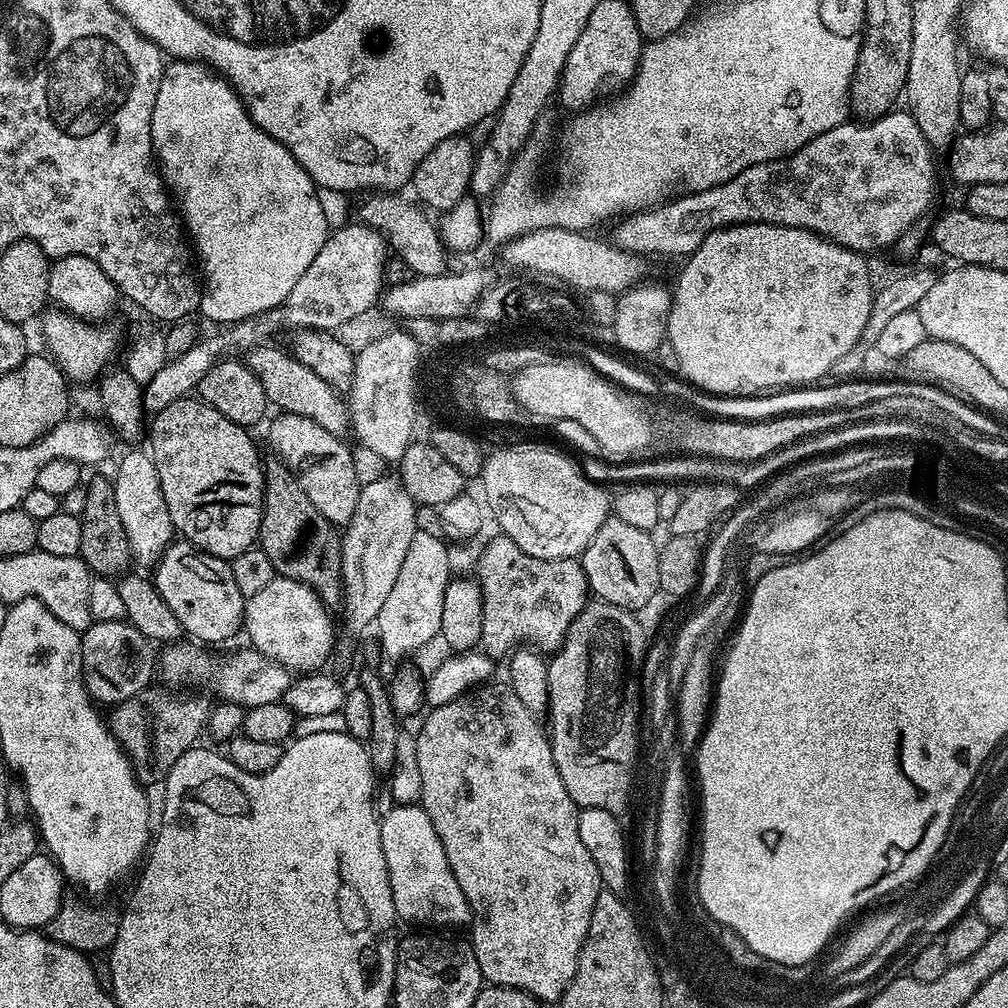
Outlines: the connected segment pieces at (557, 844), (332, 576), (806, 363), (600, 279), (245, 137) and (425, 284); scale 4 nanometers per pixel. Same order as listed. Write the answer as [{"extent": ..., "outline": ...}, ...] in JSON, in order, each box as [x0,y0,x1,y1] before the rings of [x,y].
[{"extent":[415,686,602,1002],"outline":[[[480,686],[463,696],[454,698],[442,706],[432,708],[429,716],[425,718],[420,732],[415,733],[417,740],[417,756],[419,773],[422,774],[422,790],[419,803],[423,805],[438,838],[441,839],[442,849],[446,852],[450,870],[458,885],[465,894],[466,902],[472,911],[470,923],[470,943],[474,954],[478,958],[480,973],[489,985],[500,985],[506,988],[517,988],[526,991],[538,1002],[544,1000],[559,1001],[564,995],[566,986],[574,978],[574,970],[578,966],[578,954],[584,945],[584,939],[588,936],[590,926],[590,914],[594,910],[594,902],[602,891],[598,866],[590,858],[590,850],[582,846],[582,834],[578,834],[578,818],[580,812],[576,804],[566,794],[566,786],[562,786],[562,774],[558,774],[558,766],[554,762],[552,742],[548,739],[545,729],[537,722],[537,717],[532,715],[526,706],[518,700],[512,689],[488,688],[492,686]]]},{"extent":[258,456,343,608],"outline":[[[275,456],[263,461],[264,466],[264,504],[259,534],[258,546],[269,558],[277,575],[288,579],[300,581],[311,587],[327,608],[339,607],[343,601],[341,586],[341,550],[340,538],[335,527],[328,519],[323,518],[314,504],[310,502],[304,491],[297,485],[295,473],[289,471],[287,466]]]},{"extent":[667,224,872,396],"outline":[[[735,224],[729,228],[714,230],[692,251],[692,255],[683,261],[684,269],[676,280],[672,292],[672,309],[668,315],[667,340],[673,344],[680,363],[679,375],[689,385],[701,392],[711,392],[714,396],[750,396],[764,394],[769,390],[784,390],[789,386],[812,386],[823,381],[827,372],[835,369],[836,363],[846,353],[857,347],[856,343],[864,340],[866,322],[872,309],[872,276],[868,273],[868,264],[863,255],[849,248],[827,240],[805,228],[791,228],[781,224]]]},{"extent":[500,227,644,296],"outline":[[[544,227],[508,241],[500,252],[503,262],[512,268],[538,272],[540,276],[558,277],[565,285],[588,294],[603,291],[617,296],[641,281],[644,266],[639,255],[624,252],[607,241],[604,243],[590,236],[577,229]]]},{"extent":[150,59,330,326],"outline":[[[173,59],[171,63],[165,67],[164,77],[162,78],[162,86],[158,86],[158,98],[154,98],[154,114],[152,115],[152,121],[150,122],[150,130],[152,131],[152,151],[155,159],[158,161],[158,171],[162,177],[163,183],[170,189],[171,195],[174,197],[175,203],[178,205],[178,212],[182,217],[183,227],[186,229],[187,235],[190,237],[191,243],[194,245],[194,252],[198,257],[199,267],[200,264],[204,267],[204,276],[202,272],[202,280],[204,285],[200,298],[200,307],[198,309],[199,315],[202,314],[206,319],[213,320],[214,323],[220,324],[216,326],[227,326],[229,324],[237,323],[239,320],[248,319],[251,316],[262,315],[263,312],[270,311],[270,309],[274,307],[278,307],[278,305],[281,304],[290,294],[290,290],[293,289],[298,278],[306,272],[306,268],[310,266],[310,262],[317,257],[318,250],[321,250],[323,243],[326,242],[330,233],[328,223],[326,222],[326,214],[322,214],[322,206],[318,202],[318,185],[312,181],[310,174],[306,174],[306,170],[302,170],[302,166],[298,162],[298,158],[294,158],[294,154],[290,154],[290,150],[286,150],[286,146],[282,146],[282,142],[278,142],[275,138],[273,138],[273,136],[263,132],[263,130],[261,130],[260,127],[252,121],[252,119],[248,116],[246,106],[240,101],[240,96],[236,93],[236,89],[232,87],[231,83],[229,83],[225,77],[221,76],[215,68],[210,68],[207,64],[199,60]]]},{"extent":[382,268,490,322],"outline":[[[468,268],[465,272],[447,270],[436,277],[413,275],[405,284],[393,284],[383,293],[382,306],[392,316],[400,320],[430,320],[437,322],[464,316],[475,305],[479,296],[490,284],[490,278],[476,268]]]}]

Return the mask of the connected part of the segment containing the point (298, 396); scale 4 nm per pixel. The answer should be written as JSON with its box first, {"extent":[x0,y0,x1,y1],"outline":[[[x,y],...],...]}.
{"extent":[246,342,349,434],"outline":[[[265,342],[246,352],[246,363],[250,370],[262,382],[262,390],[266,390],[266,398],[273,409],[280,412],[298,414],[302,418],[310,418],[318,422],[326,430],[337,434],[349,431],[348,405],[345,397],[331,388],[314,370],[302,362],[298,362],[291,351],[283,352],[275,348],[272,342]]]}

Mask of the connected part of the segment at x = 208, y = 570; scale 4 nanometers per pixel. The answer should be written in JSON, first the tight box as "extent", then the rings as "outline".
{"extent":[154,538,246,645],"outline":[[[180,538],[169,544],[154,565],[154,583],[158,594],[174,610],[181,629],[188,632],[193,641],[201,645],[220,644],[228,640],[244,623],[246,597],[234,582],[232,565],[229,561],[206,554],[187,540]]]}

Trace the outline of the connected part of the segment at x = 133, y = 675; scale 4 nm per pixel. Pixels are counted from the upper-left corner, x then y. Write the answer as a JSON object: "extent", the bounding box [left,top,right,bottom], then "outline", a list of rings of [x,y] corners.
{"extent":[80,619,158,706],"outline":[[[127,619],[118,622],[94,622],[81,635],[80,645],[84,667],[83,681],[93,701],[115,706],[144,691],[153,683],[152,672],[154,676],[158,668],[157,649],[153,641],[147,640]]]}

